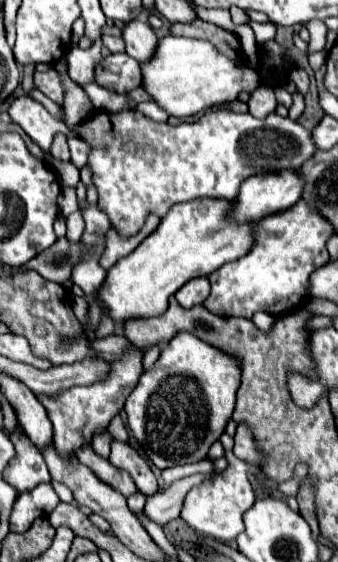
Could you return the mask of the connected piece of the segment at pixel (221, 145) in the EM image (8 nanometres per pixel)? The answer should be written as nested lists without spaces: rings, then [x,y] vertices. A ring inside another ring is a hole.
[[[137,109],[115,113],[115,115],[97,111],[85,123],[77,123],[73,131],[79,139],[91,145],[87,165],[91,169],[93,185],[97,189],[97,197],[99,197],[97,205],[107,213],[111,225],[117,229],[121,237],[137,235],[137,231],[143,227],[145,217],[149,213],[155,213],[157,217],[165,217],[167,211],[181,201],[193,201],[199,197],[233,201],[239,195],[239,185],[247,177],[263,171],[287,169],[287,167],[299,169],[305,163],[305,159],[309,159],[317,151],[313,147],[313,141],[309,141],[309,131],[305,127],[277,113],[271,113],[267,119],[259,121],[249,113],[241,115],[231,111],[211,111],[195,123],[181,123],[173,127],[169,123],[157,123]]]

